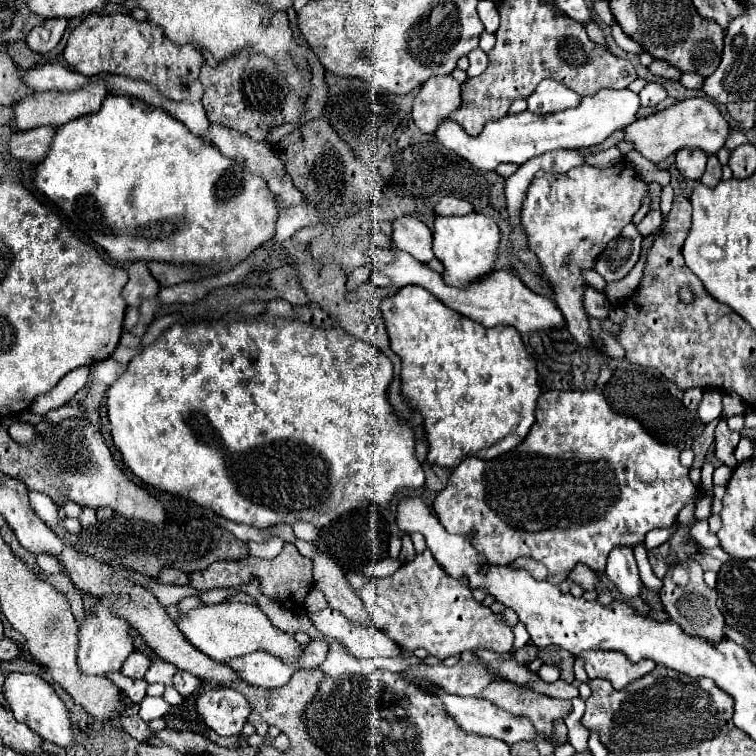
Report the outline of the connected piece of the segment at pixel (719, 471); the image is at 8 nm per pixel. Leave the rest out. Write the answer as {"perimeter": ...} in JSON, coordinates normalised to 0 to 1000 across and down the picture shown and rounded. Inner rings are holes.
{"perimeter":[[[954,614],[954,616],[948,616],[948,619],[946,619],[943,638],[946,638],[948,643],[959,643],[959,640],[967,635],[967,627],[970,627],[970,619],[967,619],[967,616]]]}

